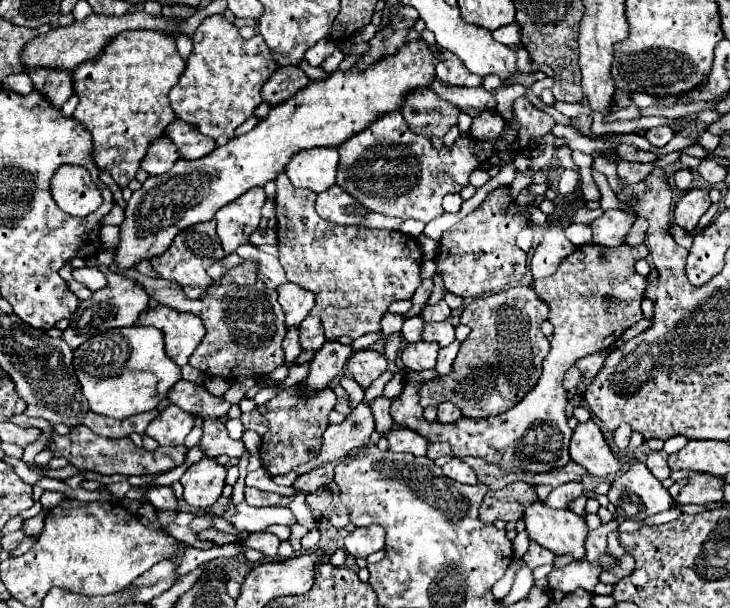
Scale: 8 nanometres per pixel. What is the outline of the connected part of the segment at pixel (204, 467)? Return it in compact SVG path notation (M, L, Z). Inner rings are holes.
M203 457L201 461L193 463L181 477L185 487L183 499L195 509L207 509L221 497L227 469L215 461L215 457Z

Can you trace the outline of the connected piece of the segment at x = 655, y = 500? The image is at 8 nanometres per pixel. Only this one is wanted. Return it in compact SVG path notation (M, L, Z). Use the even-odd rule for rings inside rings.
M635 463L629 471L621 473L611 483L607 497L615 505L617 515L637 521L667 511L673 505L669 491L661 485L661 481L651 477L651 471L643 463Z

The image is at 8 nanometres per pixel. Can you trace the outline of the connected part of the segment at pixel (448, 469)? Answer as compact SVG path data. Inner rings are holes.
M455 457L453 461L449 461L447 465L443 465L443 473L453 479L453 481L459 481L459 483L467 483L467 485L475 485L477 483L477 475L475 471L465 465L459 457Z

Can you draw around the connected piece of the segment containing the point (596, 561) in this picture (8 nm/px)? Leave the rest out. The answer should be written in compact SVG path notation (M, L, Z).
M613 519L611 523L607 523L607 525L601 525L601 527L597 527L597 529L593 529L593 531L589 531L589 535L587 535L587 541L585 541L585 553L586 558L593 565L603 565L603 568L607 566L613 566L613 563L617 561L617 559L613 559L613 557L607 557L605 555L605 549L607 549L607 535L613 531L613 529L617 529L617 521Z

